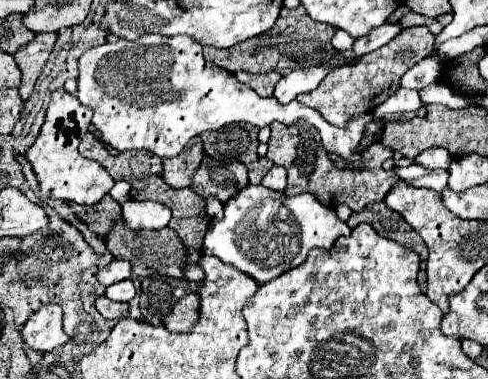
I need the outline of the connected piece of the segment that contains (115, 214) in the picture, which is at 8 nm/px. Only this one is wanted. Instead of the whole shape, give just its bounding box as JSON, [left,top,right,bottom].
[70,194,122,236]

